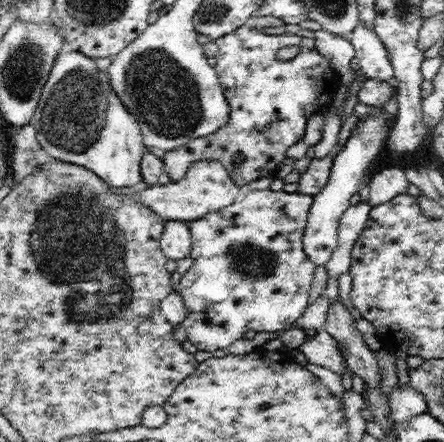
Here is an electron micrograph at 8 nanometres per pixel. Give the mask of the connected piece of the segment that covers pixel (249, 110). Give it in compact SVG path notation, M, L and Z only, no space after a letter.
M250 22L216 41L218 52L214 57L217 60L214 69L230 103L231 117L216 134L194 139L166 155L164 171L170 176L171 182L185 177L187 170L196 161L203 159L219 160L231 174L232 180L241 188L260 177L275 176L277 165L285 161L289 147L297 145L303 139L309 117L328 109L343 83L342 77L331 68L331 63L317 49L301 47L300 52L291 61L283 62L276 59L275 53L281 47L300 45L301 40L301 36L291 33L270 35L257 29L257 26Z

